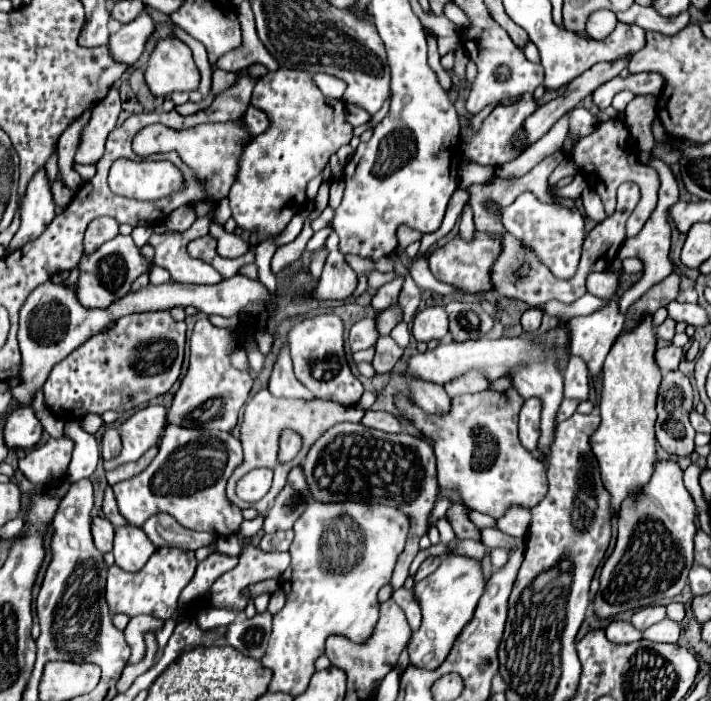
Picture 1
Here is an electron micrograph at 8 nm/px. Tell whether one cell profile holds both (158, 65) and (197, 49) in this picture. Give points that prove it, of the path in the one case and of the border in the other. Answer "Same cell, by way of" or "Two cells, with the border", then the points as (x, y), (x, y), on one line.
Two cells, with the border (175, 36), (177, 38), (180, 38), (192, 50), (194, 61), (196, 62), (196, 65), (198, 66), (198, 69), (201, 73), (201, 83), (198, 90)

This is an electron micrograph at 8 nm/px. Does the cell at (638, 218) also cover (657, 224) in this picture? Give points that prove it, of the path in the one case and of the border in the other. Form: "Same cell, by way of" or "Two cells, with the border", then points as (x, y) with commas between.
Two cells, with the border (625, 239), (636, 237), (644, 228), (644, 225), (657, 206), (659, 191)

